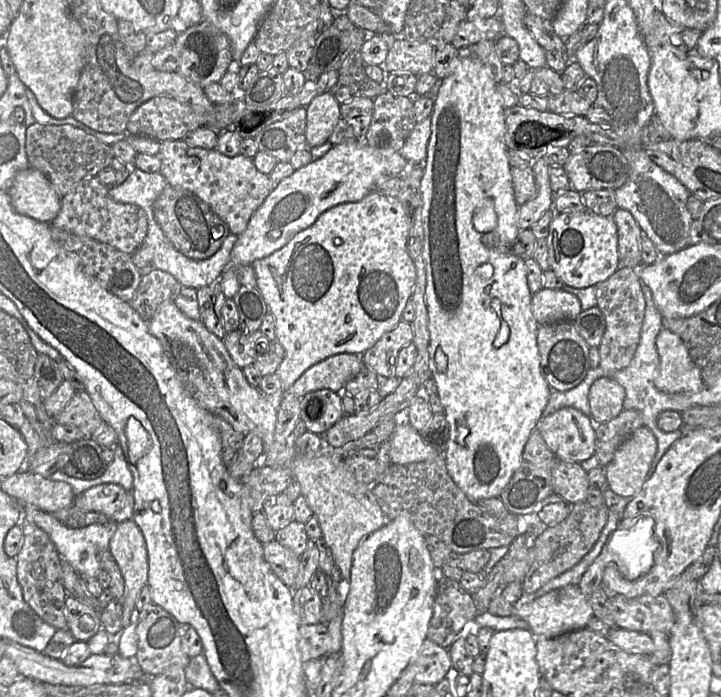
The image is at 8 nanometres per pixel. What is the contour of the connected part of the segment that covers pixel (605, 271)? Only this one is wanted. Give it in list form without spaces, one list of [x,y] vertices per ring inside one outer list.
[[[589,210],[556,214],[545,240],[550,269],[573,288],[597,285],[620,267],[617,226],[613,216],[600,216]]]

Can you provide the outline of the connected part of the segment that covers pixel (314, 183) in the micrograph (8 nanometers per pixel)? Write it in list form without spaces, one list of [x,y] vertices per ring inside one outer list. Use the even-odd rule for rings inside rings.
[[[347,141],[333,146],[320,159],[295,170],[270,192],[251,217],[247,229],[238,236],[219,278],[226,298],[233,299],[240,289],[239,268],[249,266],[281,249],[297,233],[314,224],[325,211],[339,204],[361,201],[380,177],[404,174],[409,166],[410,163],[400,152],[381,155],[365,141]]]

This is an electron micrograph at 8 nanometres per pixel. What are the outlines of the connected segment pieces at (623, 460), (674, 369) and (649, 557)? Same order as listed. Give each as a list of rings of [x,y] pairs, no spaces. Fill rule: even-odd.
[[[642,426],[632,432],[604,467],[607,487],[626,499],[634,497],[649,477],[656,450],[657,441],[651,430]]]
[[[663,328],[656,337],[659,367],[654,385],[671,393],[697,393],[704,387],[699,369],[691,359],[683,341],[675,333]]]
[[[638,516],[629,521],[620,522],[618,528],[609,536],[610,563],[615,563],[627,580],[637,579],[648,573],[655,562],[655,552],[659,542],[654,533],[654,520],[648,516]]]

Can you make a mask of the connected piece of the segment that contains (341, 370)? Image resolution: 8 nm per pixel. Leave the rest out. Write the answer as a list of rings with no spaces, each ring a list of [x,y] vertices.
[[[342,353],[328,357],[306,370],[289,389],[282,391],[281,396],[302,398],[319,389],[342,393],[346,383],[360,372],[363,365],[362,356],[357,354]]]

